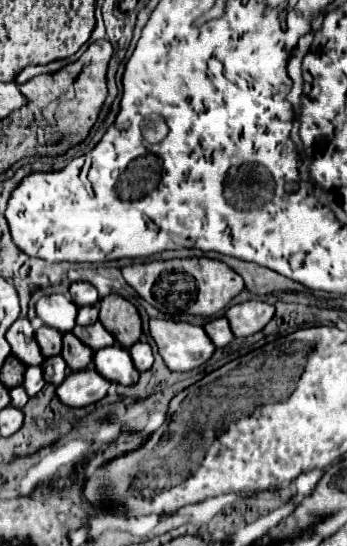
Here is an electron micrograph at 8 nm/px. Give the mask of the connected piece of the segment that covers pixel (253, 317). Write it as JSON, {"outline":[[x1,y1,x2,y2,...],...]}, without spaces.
{"outline":[[246,301,240,305,232,305,226,311,226,319,236,337,248,337,262,331,268,321,274,317,274,307,264,301]]}

